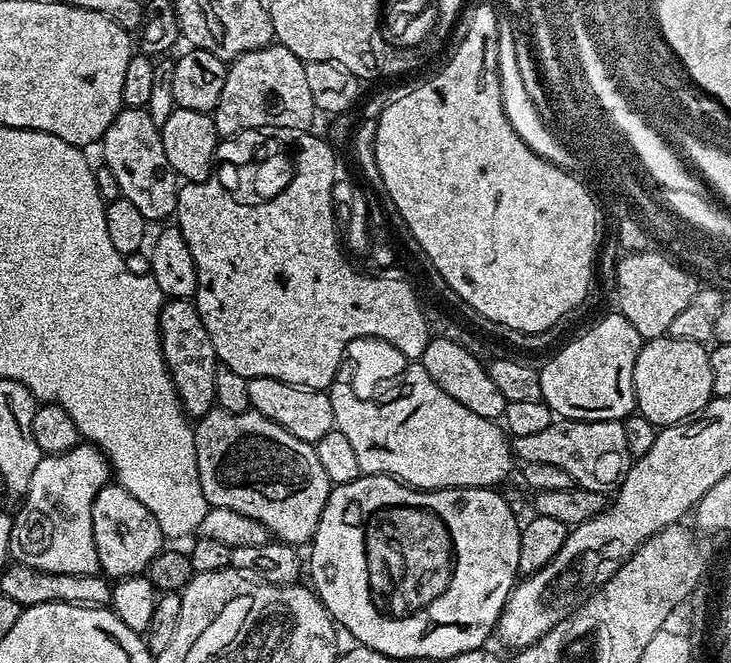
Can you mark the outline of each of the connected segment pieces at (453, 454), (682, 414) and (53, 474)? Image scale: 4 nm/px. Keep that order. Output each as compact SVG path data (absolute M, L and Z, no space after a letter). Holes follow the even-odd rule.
M412 362L407 365L403 374L402 384L403 388L399 394L393 395L383 402L358 399L358 397L355 396L351 383L349 383L347 379L343 380L343 378L333 380L331 388L327 389L327 394L330 398L330 406L334 409L334 426L339 432L346 434L346 439L351 443L354 454L358 457L358 466L360 467L361 473L369 476L392 476L395 480L402 481L410 488L423 488L425 490L431 490L433 488L495 489L497 486L503 485L505 481L509 479L510 475L508 475L508 471L511 470L512 464L514 465L514 453L505 429L501 427L497 421L482 418L482 414L473 414L471 410L466 410L466 406L462 406L462 402L450 398L450 394L446 394L446 390L442 390L442 386L438 386L438 382L434 382L434 378L430 378L430 374L426 374L424 365L419 362ZM444 436L448 436L448 440L452 444L444 444Z
M670 335L647 341L641 347L634 366L634 390L639 415L655 426L681 424L698 415L714 396L708 353L709 349L704 344L675 340Z
M87 442L76 444L68 452L45 455L41 458L28 483L28 491L24 493L22 503L15 509L12 517L12 533L8 543L9 557L17 564L30 566L36 572L99 573L98 550L94 546L92 533L92 503L98 490L102 490L109 480L110 469L104 453Z

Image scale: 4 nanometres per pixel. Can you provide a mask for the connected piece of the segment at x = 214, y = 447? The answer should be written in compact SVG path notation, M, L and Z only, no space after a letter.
M213 407L212 411L195 421L194 431L198 482L209 506L238 510L238 514L246 514L248 518L262 522L277 541L285 544L301 546L311 541L334 487L330 478L326 478L326 470L322 470L313 445L302 442L302 438L294 438L294 434L282 430L282 426L270 422L270 418L251 410L239 416Z

